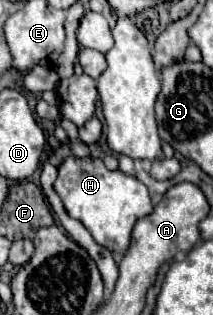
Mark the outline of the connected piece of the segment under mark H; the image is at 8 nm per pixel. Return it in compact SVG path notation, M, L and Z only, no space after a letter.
M67 157L57 171L53 189L61 197L67 215L81 221L99 245L109 251L125 253L135 221L153 211L147 187L137 177L125 175L119 169L109 171L101 159L93 157Z

